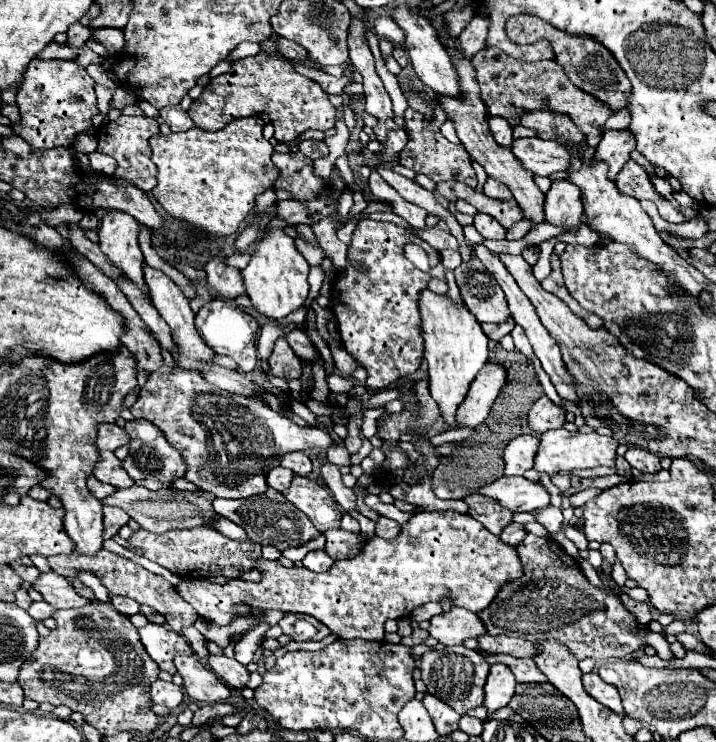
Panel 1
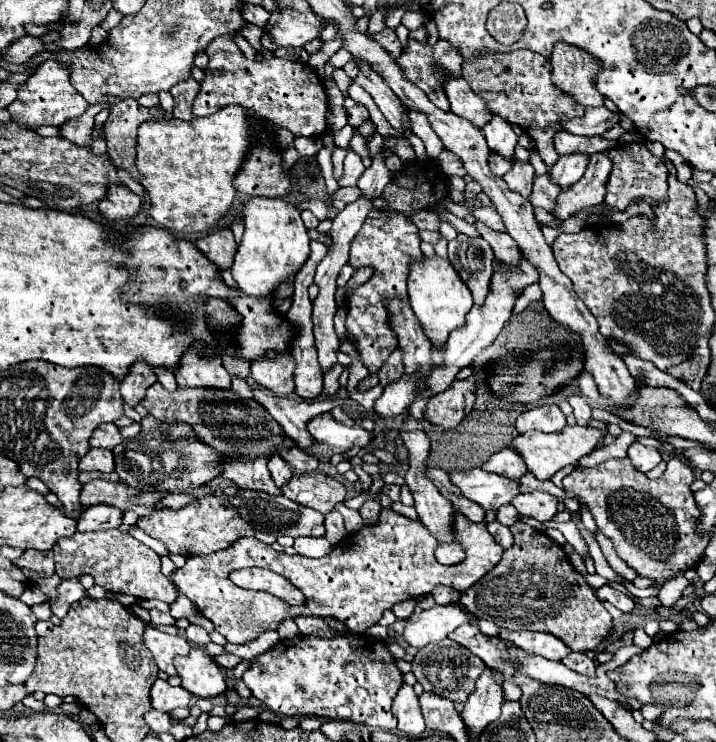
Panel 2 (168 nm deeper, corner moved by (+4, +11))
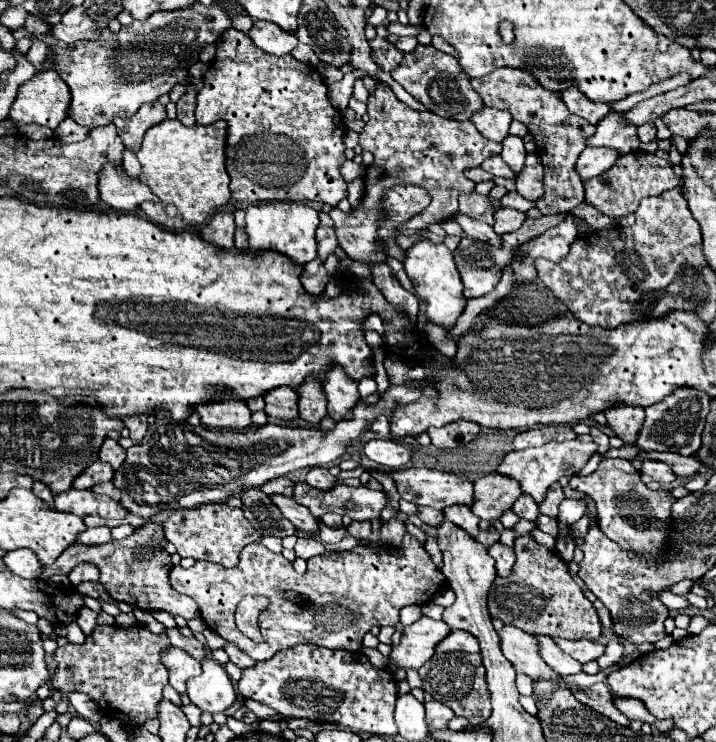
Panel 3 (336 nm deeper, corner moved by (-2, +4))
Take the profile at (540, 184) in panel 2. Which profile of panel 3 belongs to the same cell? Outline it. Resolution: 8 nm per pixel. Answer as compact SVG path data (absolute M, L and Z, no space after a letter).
M498 68L482 78L472 78L472 88L480 94L486 106L498 110L510 110L514 120L520 120L528 126L538 146L538 156L544 164L544 196L536 202L536 208L542 214L558 214L558 212L572 212L580 202L584 202L584 186L576 172L576 160L580 152L586 148L588 136L596 132L592 124L584 118L574 116L564 108L560 94L544 90L530 72L526 70L512 70L512 68Z

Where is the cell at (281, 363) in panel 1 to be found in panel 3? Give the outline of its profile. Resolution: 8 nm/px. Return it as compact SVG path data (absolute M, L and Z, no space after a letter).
M274 388L264 396L264 412L282 422L292 422L298 418L298 394L292 388Z

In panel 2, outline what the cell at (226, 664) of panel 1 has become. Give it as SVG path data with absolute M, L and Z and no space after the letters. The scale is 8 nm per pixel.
M190 625L190 627L186 629L186 639L188 639L190 643L202 647L202 649L206 649L206 645L210 643L208 633L206 633L202 627L198 627L198 625Z

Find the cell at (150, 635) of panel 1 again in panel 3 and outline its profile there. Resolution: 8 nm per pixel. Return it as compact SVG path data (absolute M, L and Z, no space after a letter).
M168 648L162 656L162 664L170 672L170 684L178 694L186 694L186 682L192 676L198 676L202 672L200 662L194 660L190 654L186 654L180 648Z

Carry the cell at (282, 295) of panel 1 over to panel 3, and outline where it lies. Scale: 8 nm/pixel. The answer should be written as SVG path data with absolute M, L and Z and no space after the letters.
M262 202L246 208L246 232L250 250L276 250L298 264L306 264L316 258L318 224L318 210L302 202Z

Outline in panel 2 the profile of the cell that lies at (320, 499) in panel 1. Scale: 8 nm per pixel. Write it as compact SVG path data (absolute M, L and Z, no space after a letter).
M294 473L292 479L282 487L282 493L288 499L326 515L336 503L344 501L346 487L322 473Z

